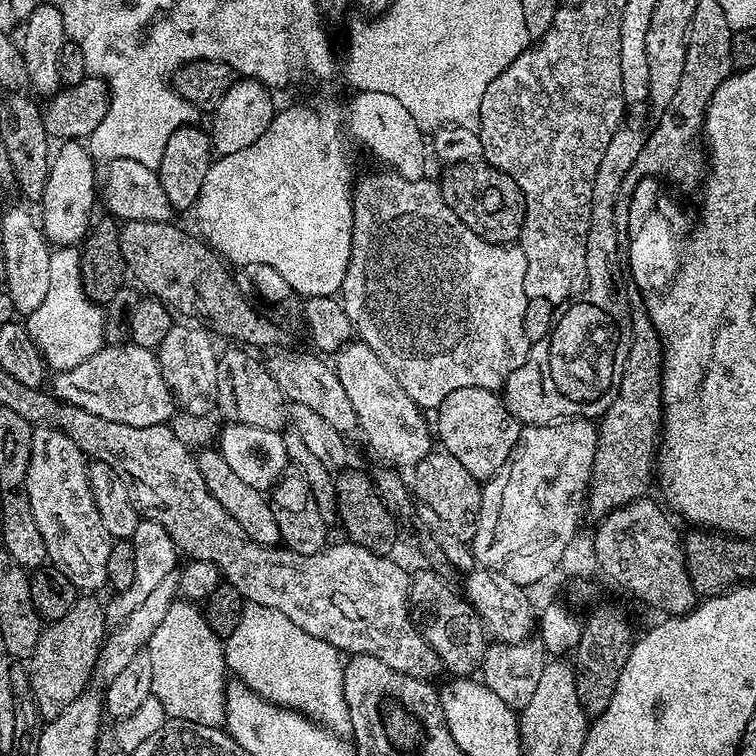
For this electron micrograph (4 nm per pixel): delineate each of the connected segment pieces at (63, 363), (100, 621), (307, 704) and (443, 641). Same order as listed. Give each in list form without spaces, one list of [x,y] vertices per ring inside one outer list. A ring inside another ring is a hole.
[[[60,246],[53,251],[50,258],[50,287],[46,289],[46,298],[38,310],[27,313],[26,327],[28,336],[40,349],[44,363],[49,369],[65,372],[78,366],[78,362],[86,362],[94,354],[98,354],[104,343],[104,308],[93,302],[84,288],[84,279],[80,273],[80,253],[75,247]]]
[[[81,595],[74,606],[62,614],[62,618],[51,621],[41,631],[38,646],[27,661],[30,692],[32,696],[36,695],[45,721],[58,718],[70,702],[84,695],[89,687],[88,679],[93,679],[96,659],[100,657],[100,645],[106,639],[106,608],[92,596],[95,595]]]
[[[245,603],[242,618],[238,618],[238,626],[234,634],[230,634],[224,640],[224,662],[227,671],[231,675],[233,672],[232,676],[237,681],[258,693],[262,699],[284,708],[292,708],[324,725],[330,732],[348,734],[353,731],[354,723],[350,720],[344,693],[345,661],[342,659],[340,649],[330,646],[330,642],[322,642],[322,638],[316,638],[314,634],[306,634],[306,630],[294,626],[294,622],[286,618],[286,614],[280,614],[270,606]]]
[[[431,570],[417,571],[408,586],[408,610],[419,635],[438,654],[441,665],[447,671],[449,668],[453,677],[468,678],[484,661],[486,629],[467,599],[457,589],[456,593],[448,583],[445,577]]]

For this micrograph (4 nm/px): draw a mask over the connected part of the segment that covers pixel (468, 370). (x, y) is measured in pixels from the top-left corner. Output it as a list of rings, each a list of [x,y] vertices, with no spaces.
[[[380,170],[384,172],[372,172],[369,176],[364,176],[355,181],[352,190],[352,245],[350,246],[350,262],[348,263],[348,269],[346,270],[346,278],[344,284],[340,287],[338,293],[339,299],[342,301],[345,308],[346,314],[349,316],[349,320],[352,323],[355,335],[359,337],[363,343],[370,346],[370,350],[374,350],[374,354],[378,354],[378,358],[382,358],[382,362],[386,362],[388,369],[394,374],[394,378],[398,378],[398,382],[402,386],[402,390],[406,390],[406,394],[419,406],[422,410],[439,409],[440,404],[450,394],[454,394],[454,390],[466,390],[467,388],[479,388],[481,386],[492,386],[495,385],[496,375],[500,372],[499,379],[501,381],[508,380],[510,374],[514,374],[516,364],[524,364],[528,360],[527,351],[521,350],[517,354],[515,348],[526,341],[526,326],[522,326],[522,318],[526,314],[526,306],[528,305],[529,299],[526,294],[526,254],[522,249],[519,248],[515,243],[511,244],[492,244],[488,240],[482,239],[478,234],[474,234],[474,230],[470,230],[470,226],[466,226],[466,222],[462,222],[462,218],[458,218],[458,214],[454,214],[454,210],[450,210],[450,206],[446,206],[446,202],[442,198],[440,193],[439,183],[433,182],[432,184],[428,181],[428,178],[409,178],[400,175],[395,170]]]

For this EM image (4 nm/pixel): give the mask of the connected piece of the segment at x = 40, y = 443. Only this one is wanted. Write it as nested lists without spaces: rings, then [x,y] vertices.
[[[51,426],[33,427],[30,466],[26,470],[26,482],[22,492],[28,502],[28,511],[34,514],[34,522],[38,522],[38,534],[42,534],[42,542],[46,542],[46,554],[51,567],[62,570],[62,574],[66,574],[66,578],[70,578],[70,582],[78,590],[103,589],[107,585],[106,561],[110,558],[114,543],[106,526],[102,526],[102,514],[98,514],[98,506],[94,506],[88,465],[84,451],[80,449],[78,442],[74,442],[74,438]]]

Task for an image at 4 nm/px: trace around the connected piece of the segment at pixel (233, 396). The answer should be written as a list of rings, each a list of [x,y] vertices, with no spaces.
[[[232,346],[229,352],[219,353],[218,398],[216,399],[219,415],[224,415],[223,419],[233,424],[258,426],[262,430],[280,432],[290,420],[284,395],[267,367],[263,363],[259,364],[251,354],[253,355],[251,351],[240,346]]]

